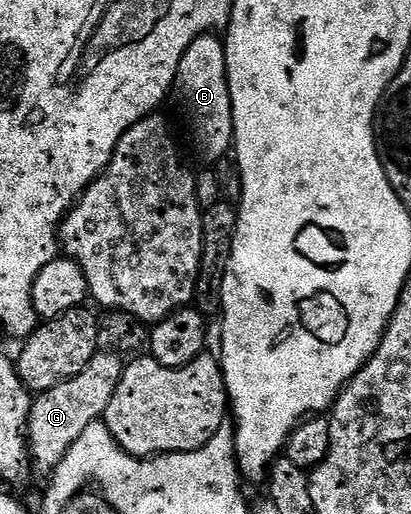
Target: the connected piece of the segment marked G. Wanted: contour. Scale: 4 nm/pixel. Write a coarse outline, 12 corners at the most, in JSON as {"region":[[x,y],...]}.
{"region":[[100,351],[32,400],[27,448],[43,475],[100,420],[125,361]]}

